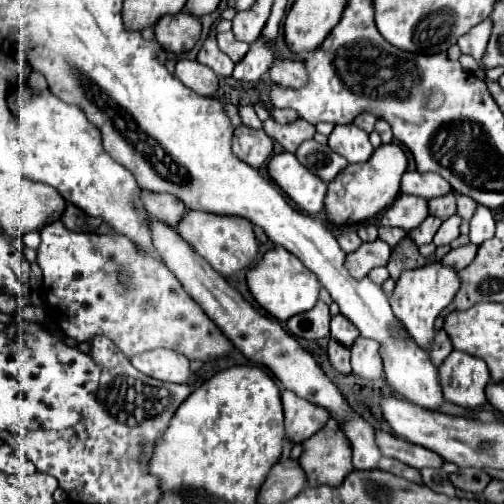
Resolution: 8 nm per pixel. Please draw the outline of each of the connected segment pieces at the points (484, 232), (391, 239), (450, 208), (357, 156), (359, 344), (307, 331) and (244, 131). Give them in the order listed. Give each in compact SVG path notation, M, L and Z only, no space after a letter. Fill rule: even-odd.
M479 205L479 211L475 211L473 219L471 219L471 243L481 245L483 241L491 239L491 235L495 235L495 219L493 219L493 211Z
M379 227L379 239L389 243L391 247L395 247L395 243L399 243L399 239L407 237L407 233L403 229L395 229L395 227Z
M449 191L447 195L441 195L441 197L435 197L431 199L431 209L429 213L439 217L439 219L449 219L455 211L457 211L457 205L455 205L455 199L457 199L457 191Z
M353 123L349 125L335 125L333 133L329 135L329 147L343 155L349 163L363 163L371 157L373 147L369 143L369 135L355 127Z
M357 337L351 347L351 367L353 373L361 379L381 379L383 361L381 361L381 343L367 337Z
M317 301L317 305L305 313L299 313L287 321L287 329L291 335L301 339L321 339L329 337L329 307L323 301Z
M239 125L233 129L233 155L251 167L261 167L273 153L273 139L263 129Z

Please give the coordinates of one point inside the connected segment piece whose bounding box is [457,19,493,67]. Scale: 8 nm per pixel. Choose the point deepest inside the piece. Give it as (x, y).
(473, 43)

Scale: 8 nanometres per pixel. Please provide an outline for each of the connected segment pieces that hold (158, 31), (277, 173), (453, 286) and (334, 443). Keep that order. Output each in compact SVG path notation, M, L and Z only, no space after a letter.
M181 11L177 15L165 15L155 25L155 39L157 43L175 55L187 53L195 47L201 35L201 23L197 17Z
M283 151L275 155L267 165L267 173L303 213L317 215L323 209L327 185L311 175L311 171L307 171L293 153Z
M433 261L427 263L423 267L411 269L411 271L403 271L403 275L399 277L391 297L389 297L389 305L393 309L393 315L403 323L403 327L407 329L407 333L415 339L415 343L419 347L429 347L433 337L435 337L435 329L433 323L437 319L437 315L453 301L455 293L459 291L459 273L453 267L443 265L441 261Z
M329 419L319 433L303 443L299 465L305 471L309 487L337 487L351 473L351 447L335 419Z

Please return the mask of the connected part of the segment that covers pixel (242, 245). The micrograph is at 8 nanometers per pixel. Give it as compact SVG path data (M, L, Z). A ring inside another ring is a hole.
M187 211L177 225L179 235L221 275L231 275L241 269L247 269L257 259L257 239L253 225L243 217L233 215L213 215L207 211Z

